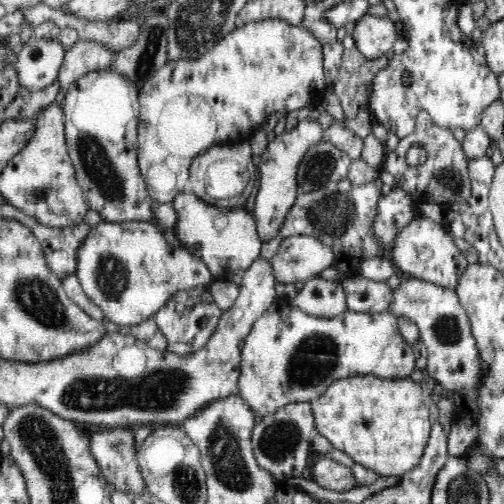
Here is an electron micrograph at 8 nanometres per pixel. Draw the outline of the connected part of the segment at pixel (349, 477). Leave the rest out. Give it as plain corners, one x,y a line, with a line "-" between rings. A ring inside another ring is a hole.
317,455
318,459
314,458
312,471
307,475
314,483
323,489
336,492
349,491
357,487
356,476
351,468
327,456

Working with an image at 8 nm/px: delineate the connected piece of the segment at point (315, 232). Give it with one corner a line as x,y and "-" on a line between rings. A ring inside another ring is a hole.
378,170
374,175
375,177
366,184
353,184
348,192
344,192
342,184
338,186
336,180
306,194
299,193
286,216
281,232
268,242
261,242
260,257
271,259
284,238
306,235
332,247
332,266
336,266
344,274
343,278
362,276
361,264
366,259
378,256
378,246
373,240
373,223
377,213
377,202
381,197
381,180

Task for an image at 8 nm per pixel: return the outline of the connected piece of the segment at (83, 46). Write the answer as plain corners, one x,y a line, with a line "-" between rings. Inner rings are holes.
78,39
76,44
64,54
63,65
59,70
59,86
55,88
58,98
66,94
66,90
78,78
88,74
88,71
106,69
112,64
115,56
114,48
99,40
84,41

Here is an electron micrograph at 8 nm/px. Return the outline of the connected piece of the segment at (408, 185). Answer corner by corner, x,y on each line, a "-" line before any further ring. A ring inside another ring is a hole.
428,112
418,113
416,128
412,134
399,140
398,146
387,153
382,167
395,178
395,186
400,186
412,195
417,204
438,203
444,205
463,201
471,195
471,180
467,169
469,160
462,149
462,142
454,137
454,131
440,127
432,121
-
412,147
423,148
427,152
426,160
419,165
408,165
406,154

